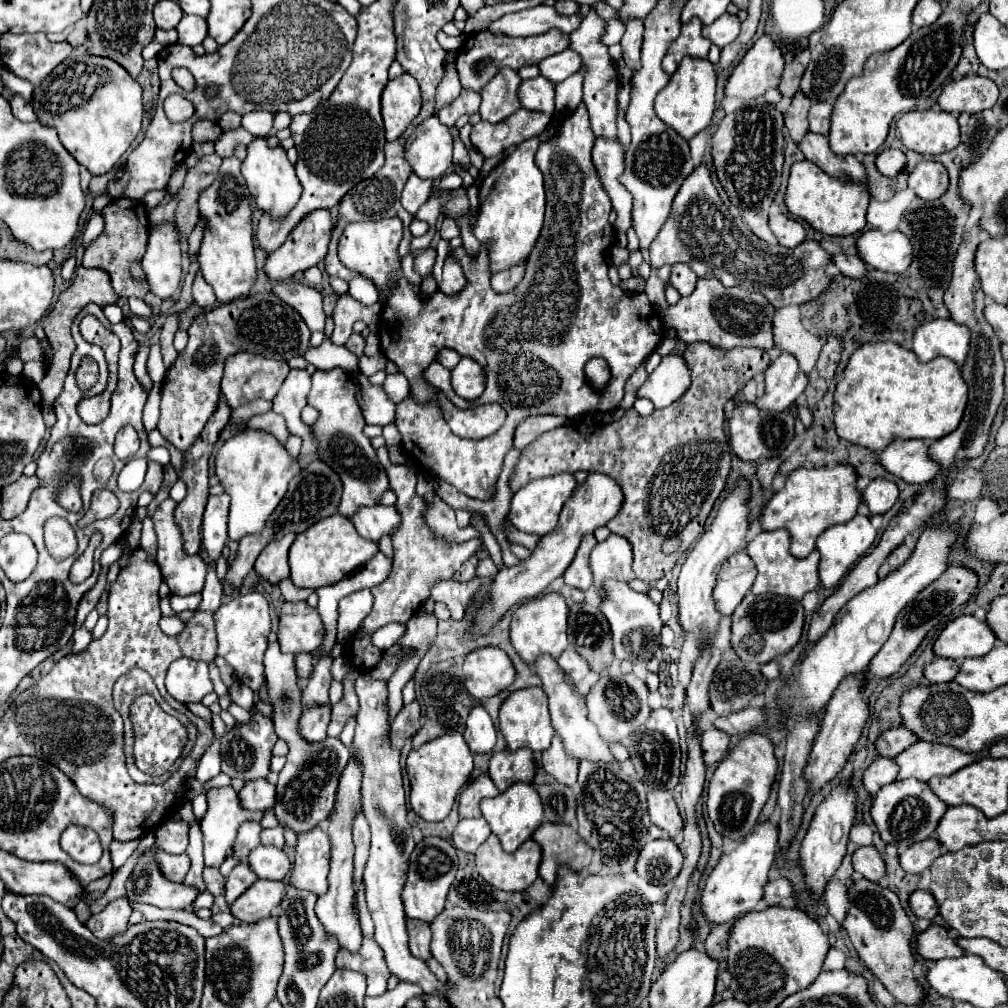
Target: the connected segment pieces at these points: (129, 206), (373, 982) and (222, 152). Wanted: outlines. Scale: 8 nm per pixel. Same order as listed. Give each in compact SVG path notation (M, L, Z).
M118 198L112 204L108 204L104 210L104 232L92 242L92 246L86 248L84 252L84 260L82 264L88 268L102 268L106 272L110 272L112 278L112 288L124 296L136 296L136 298L144 298L148 294L148 286L144 282L136 282L130 278L130 262L132 260L140 260L146 252L146 244L148 244L148 210L142 202L138 200L130 200L130 198Z
M364 936L362 946L358 952L350 952L346 948L340 948L336 956L338 968L350 968L366 974L368 978L368 990L366 996L382 996L386 992L386 980L390 976L384 952L380 952L380 946L374 938Z
M242 127L238 128L238 130L223 132L218 142L215 143L215 152L221 158L228 158L234 155L234 148L238 144L246 146L250 140L252 140L252 134L246 132Z

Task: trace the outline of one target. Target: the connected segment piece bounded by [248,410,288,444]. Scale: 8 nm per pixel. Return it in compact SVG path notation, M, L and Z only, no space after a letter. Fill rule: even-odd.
M274 410L266 412L266 414L258 414L258 416L252 416L248 420L248 428L254 428L254 430L266 430L270 434L274 434L282 444L286 442L288 438L288 428L284 424L284 418L280 414L276 414Z

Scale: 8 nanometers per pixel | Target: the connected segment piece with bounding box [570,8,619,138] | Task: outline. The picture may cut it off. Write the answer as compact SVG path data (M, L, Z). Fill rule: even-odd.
M590 8L588 16L582 20L580 28L570 34L570 48L582 56L582 66L586 68L584 78L584 102L590 114L592 132L596 136L604 138L616 138L616 106L619 87L619 75L612 58L608 56L608 46L602 42L602 36L606 34L606 20L596 14L594 8Z

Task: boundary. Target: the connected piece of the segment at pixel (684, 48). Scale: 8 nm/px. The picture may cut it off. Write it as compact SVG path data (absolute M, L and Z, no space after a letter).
M692 18L690 22L682 24L680 36L670 44L670 48L668 48L666 56L664 56L662 68L668 74L674 74L676 68L678 68L678 64L680 64L680 60L684 56L706 58L710 46L712 46L712 42L702 36L702 22L698 18Z

